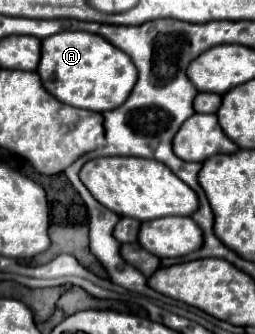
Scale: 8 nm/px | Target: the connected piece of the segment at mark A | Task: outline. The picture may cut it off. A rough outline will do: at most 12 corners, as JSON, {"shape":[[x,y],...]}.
{"shape":[[92,32],[42,40],[44,88],[64,104],[106,112],[138,70]]}

